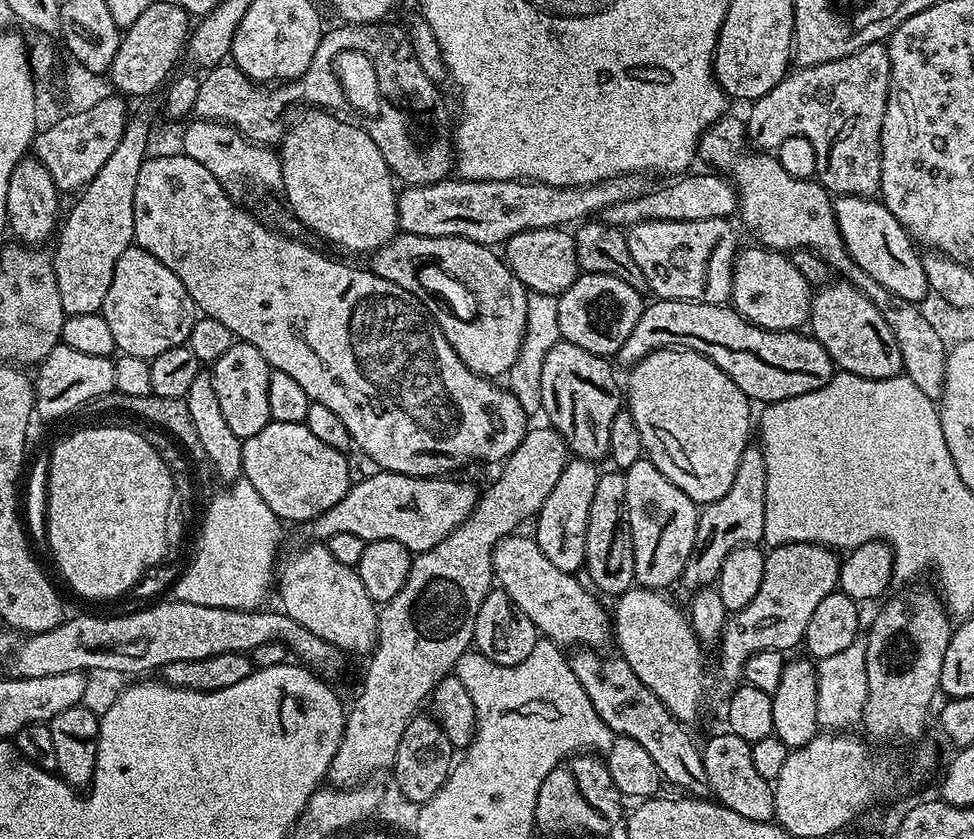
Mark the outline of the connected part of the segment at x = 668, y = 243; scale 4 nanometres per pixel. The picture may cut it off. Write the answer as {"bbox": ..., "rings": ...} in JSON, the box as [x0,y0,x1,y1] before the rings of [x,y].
{"bbox":[627,219,738,305],"rings":[[[727,219],[702,222],[643,220],[627,229],[634,263],[648,283],[647,291],[661,300],[697,300],[700,304],[727,305],[732,298],[732,267],[738,243]]]}

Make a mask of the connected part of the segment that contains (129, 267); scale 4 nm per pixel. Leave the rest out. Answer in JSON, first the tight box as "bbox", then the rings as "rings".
{"bbox":[102,246,198,362],"rings":[[[135,246],[122,251],[122,256],[117,259],[102,314],[114,334],[117,349],[125,356],[142,358],[149,362],[158,354],[162,354],[162,350],[170,350],[177,348],[179,344],[187,344],[190,330],[194,330],[198,319],[196,303],[190,298],[186,286],[182,286],[178,274],[174,274],[170,266],[162,266],[162,262],[154,258],[154,254]]]}

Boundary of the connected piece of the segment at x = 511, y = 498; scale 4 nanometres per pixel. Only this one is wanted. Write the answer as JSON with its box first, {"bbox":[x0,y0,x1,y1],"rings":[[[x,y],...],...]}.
{"bbox":[327,426,570,786],"rings":[[[543,426],[544,428],[529,427],[528,432],[522,438],[522,442],[515,450],[510,453],[508,459],[503,461],[500,472],[500,477],[489,486],[488,489],[483,489],[479,495],[476,509],[472,512],[466,522],[462,522],[453,530],[446,538],[442,538],[442,542],[438,542],[438,546],[430,546],[430,550],[425,552],[417,552],[413,555],[412,565],[410,566],[410,574],[406,574],[406,582],[402,586],[402,590],[398,590],[398,594],[394,594],[394,598],[390,598],[387,604],[379,609],[378,615],[380,621],[376,627],[376,647],[371,649],[370,657],[372,661],[368,664],[368,673],[364,676],[364,689],[360,692],[360,697],[356,700],[356,705],[353,708],[349,707],[346,712],[344,722],[344,737],[340,740],[338,750],[332,759],[332,765],[328,768],[327,779],[336,786],[359,786],[365,782],[371,781],[372,775],[375,772],[384,772],[393,767],[396,763],[398,750],[398,742],[402,742],[402,734],[406,730],[406,726],[412,717],[417,715],[420,703],[427,701],[431,697],[432,692],[438,686],[438,682],[442,682],[442,678],[453,675],[458,658],[462,658],[462,654],[469,651],[474,644],[474,626],[478,618],[478,610],[482,606],[482,602],[488,597],[489,592],[494,588],[494,573],[492,570],[492,550],[503,536],[513,535],[517,531],[516,528],[524,519],[535,517],[539,513],[540,508],[546,502],[546,498],[550,494],[550,490],[554,490],[554,486],[558,486],[558,478],[562,478],[562,470],[568,465],[570,453],[567,442],[562,439],[551,426]]]}

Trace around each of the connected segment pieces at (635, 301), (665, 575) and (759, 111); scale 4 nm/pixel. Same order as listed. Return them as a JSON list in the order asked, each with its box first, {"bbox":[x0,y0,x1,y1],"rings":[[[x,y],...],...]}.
[{"bbox":[558,272,646,358],"rings":[[[584,272],[562,295],[558,297],[558,330],[560,339],[568,340],[590,354],[612,358],[619,353],[622,342],[630,338],[638,318],[644,313],[646,300],[643,300],[641,289],[622,282],[610,274]]]},{"bbox":[624,458,698,590],"rings":[[[647,458],[634,462],[624,472],[624,503],[630,534],[634,542],[634,574],[642,588],[668,590],[684,575],[684,567],[692,553],[696,537],[698,505],[674,482],[670,482]]]},{"bbox":[746,43,890,197],"rings":[[[887,43],[871,44],[846,58],[789,71],[770,94],[751,101],[746,115],[748,142],[756,150],[775,150],[790,134],[810,138],[816,159],[815,179],[836,196],[875,197],[882,178],[882,118],[890,90],[890,54]]]}]

